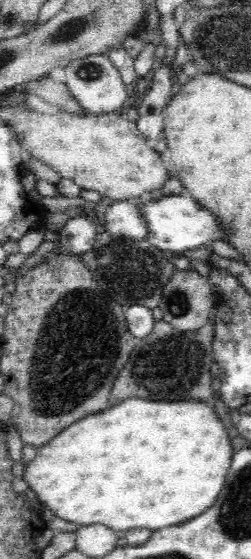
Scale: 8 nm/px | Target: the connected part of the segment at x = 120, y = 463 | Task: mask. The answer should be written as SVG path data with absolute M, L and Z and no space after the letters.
M126 399L116 409L70 424L37 454L36 461L25 467L24 480L60 519L77 525L101 523L114 531L146 528L155 532L196 517L216 501L230 471L234 450L212 401Z

